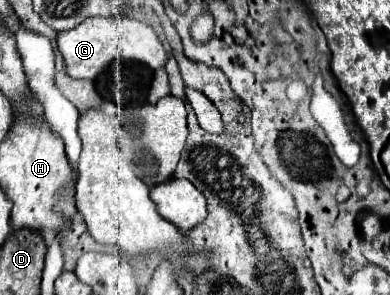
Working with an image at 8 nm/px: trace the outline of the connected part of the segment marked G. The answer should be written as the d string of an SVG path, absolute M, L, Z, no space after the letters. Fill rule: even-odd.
M126 16L86 18L76 28L58 32L56 44L58 44L58 52L64 58L66 74L70 74L70 78L96 78L116 56L142 62L142 64L150 66L152 70L164 68L164 64L168 60L166 50L162 48L154 30L148 24L126 18Z

